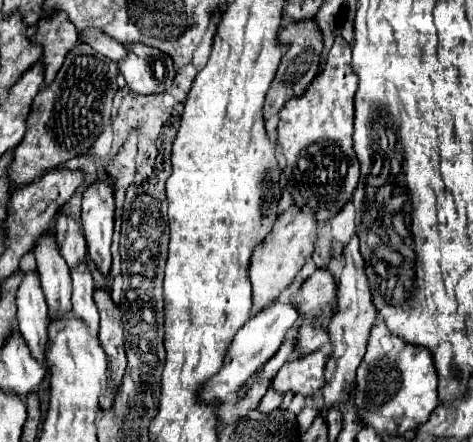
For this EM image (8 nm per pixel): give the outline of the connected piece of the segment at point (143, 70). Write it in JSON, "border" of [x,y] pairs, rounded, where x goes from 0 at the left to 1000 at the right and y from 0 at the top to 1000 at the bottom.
{"border":[[[309,100],[266,104],[266,131],[249,140],[254,167],[288,213],[338,213],[368,186],[368,140]]]}

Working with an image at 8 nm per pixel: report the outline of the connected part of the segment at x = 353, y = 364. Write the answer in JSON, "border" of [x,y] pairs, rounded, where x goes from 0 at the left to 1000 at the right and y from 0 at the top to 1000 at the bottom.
{"border":[[[748,529],[744,543],[736,552],[727,552],[727,611],[719,624],[719,647],[715,647],[715,710],[702,719],[693,756],[698,756],[698,774],[702,774],[702,801],[689,819],[689,869],[681,878],[685,891],[685,928],[681,937],[689,941],[689,928],[702,914],[719,914],[723,905],[736,900],[732,891],[732,873],[740,873],[740,864],[748,864],[753,855],[753,833],[761,828],[761,814],[770,810],[774,796],[774,774],[795,719],[795,701],[786,692],[786,674],[782,674],[782,656],[778,656],[778,633],[770,620],[770,584],[761,579],[761,557],[757,557],[757,534]]]}

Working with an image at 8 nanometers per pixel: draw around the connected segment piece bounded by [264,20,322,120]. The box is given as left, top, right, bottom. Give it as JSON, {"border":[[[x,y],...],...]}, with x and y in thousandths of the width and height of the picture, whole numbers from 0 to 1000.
{"border":[[[664,45],[617,50],[613,59],[596,63],[588,95],[600,95],[600,104],[609,113],[596,127],[596,136],[588,145],[588,158],[584,158],[584,172],[579,172],[579,186],[567,199],[562,231],[558,231],[558,271],[567,271],[571,262],[588,258],[596,249],[596,240],[613,222],[634,222],[647,208],[651,190],[660,186],[660,176],[668,167],[672,131],[677,131],[677,118],[681,118],[681,77],[677,77],[677,68],[672,68],[672,59],[668,59]]]}

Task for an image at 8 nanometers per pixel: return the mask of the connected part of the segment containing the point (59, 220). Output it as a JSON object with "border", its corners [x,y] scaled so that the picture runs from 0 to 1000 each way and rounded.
{"border":[[[140,484],[118,489],[118,538],[131,579],[140,584],[144,602],[161,602],[182,584],[182,543],[169,525],[169,502],[152,498]]]}

